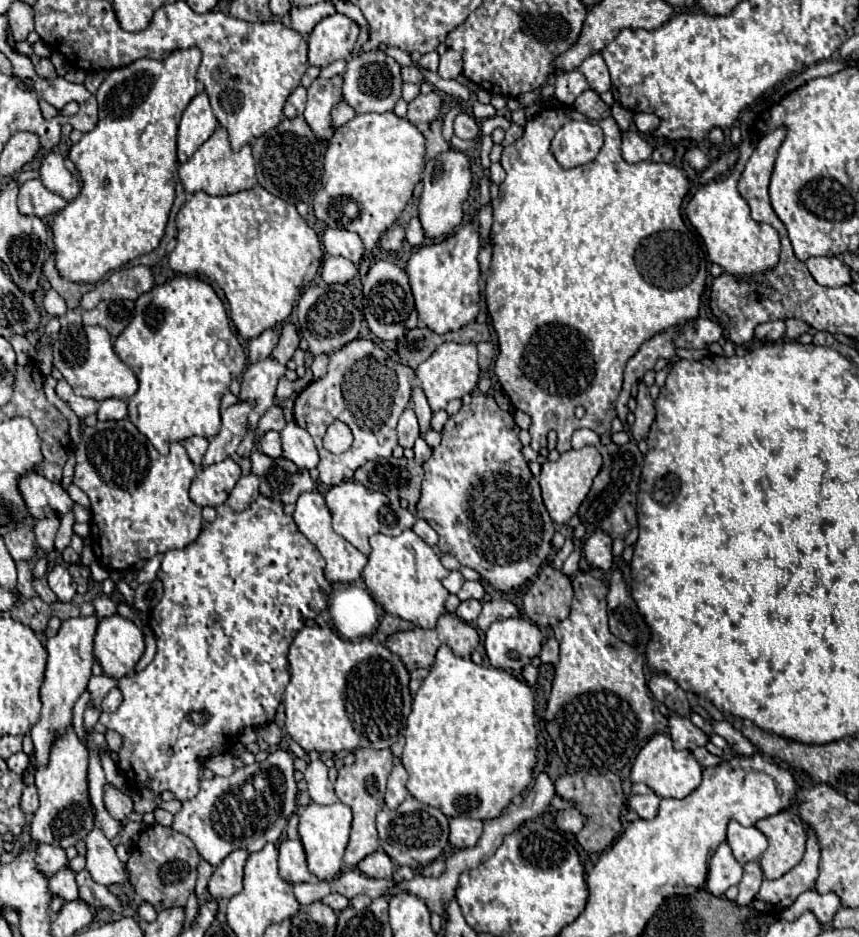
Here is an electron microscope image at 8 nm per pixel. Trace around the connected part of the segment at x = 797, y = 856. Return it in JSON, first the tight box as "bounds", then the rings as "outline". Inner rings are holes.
{"bounds":[755,810,807,880],"outline":[[[785,810],[759,820],[755,828],[759,828],[769,842],[769,848],[759,860],[763,876],[767,880],[781,878],[801,862],[805,854],[807,830],[803,828],[803,820],[797,814]]]}

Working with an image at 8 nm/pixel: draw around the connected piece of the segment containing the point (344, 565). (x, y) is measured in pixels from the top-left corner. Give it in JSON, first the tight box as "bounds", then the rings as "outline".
{"bounds":[293,490,367,582],"outline":[[[313,490],[313,492],[305,492],[297,498],[295,502],[295,514],[293,514],[293,520],[299,528],[299,532],[319,548],[321,556],[325,558],[327,562],[327,568],[325,568],[325,578],[329,582],[353,582],[361,576],[365,564],[367,564],[367,556],[363,556],[353,544],[349,544],[343,536],[335,534],[333,528],[331,528],[331,512],[329,508],[325,506],[325,500],[323,496]]]}

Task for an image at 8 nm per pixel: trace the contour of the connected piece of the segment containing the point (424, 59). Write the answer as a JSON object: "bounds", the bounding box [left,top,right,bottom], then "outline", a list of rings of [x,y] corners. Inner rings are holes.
{"bounds":[419,52,439,72],"outline":[[[429,52],[429,54],[423,54],[423,56],[421,56],[419,66],[421,66],[423,70],[437,72],[437,62],[439,62],[439,54],[437,54],[437,52]]]}

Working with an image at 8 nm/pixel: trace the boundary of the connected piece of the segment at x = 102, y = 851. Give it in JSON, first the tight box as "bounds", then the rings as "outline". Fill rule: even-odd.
{"bounds":[85,828,125,886],"outline":[[[93,828],[85,838],[87,844],[87,872],[97,884],[109,886],[117,882],[125,882],[123,864],[115,854],[115,848],[105,838],[101,828]]]}

